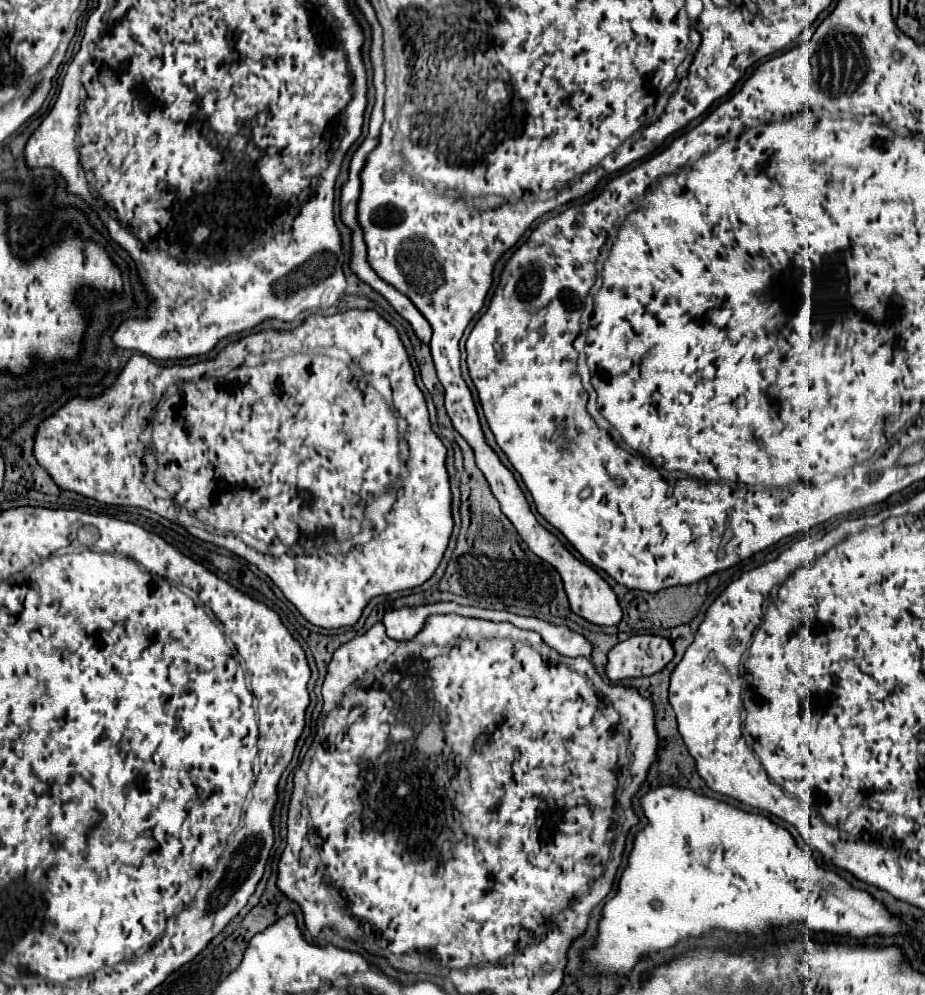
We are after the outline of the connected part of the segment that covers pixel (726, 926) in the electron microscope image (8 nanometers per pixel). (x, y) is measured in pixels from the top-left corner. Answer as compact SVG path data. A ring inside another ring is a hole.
M660 786L642 798L648 826L634 838L628 868L622 874L618 894L604 906L594 948L586 950L586 962L594 972L630 974L632 966L646 952L672 948L688 936L700 936L710 928L738 934L762 934L774 926L804 922L812 932L832 932L864 940L868 936L892 936L908 932L898 916L892 916L868 892L854 888L836 872L818 866L802 852L790 832L762 814L748 814L730 804L702 794Z

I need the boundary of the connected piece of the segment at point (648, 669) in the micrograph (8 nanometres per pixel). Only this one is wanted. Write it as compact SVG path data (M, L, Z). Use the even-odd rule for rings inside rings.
M652 634L632 636L610 650L606 674L614 682L636 676L652 676L660 672L672 658L674 648L668 638Z

